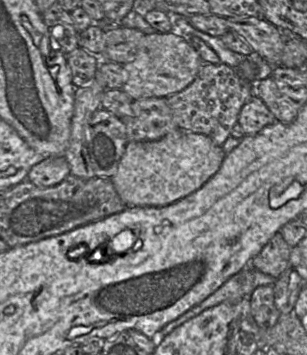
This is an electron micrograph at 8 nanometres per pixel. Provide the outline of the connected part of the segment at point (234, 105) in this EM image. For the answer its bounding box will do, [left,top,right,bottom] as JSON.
[166,63,255,146]

